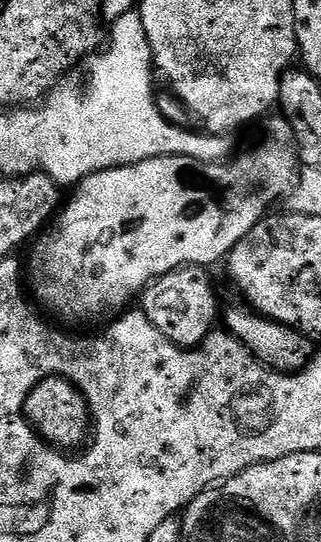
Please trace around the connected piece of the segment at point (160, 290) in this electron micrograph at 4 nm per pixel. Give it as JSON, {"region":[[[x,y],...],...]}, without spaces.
{"region":[[[184,267],[166,273],[158,281],[152,281],[141,294],[141,311],[151,320],[157,331],[180,347],[198,347],[212,332],[211,317],[207,314],[206,297],[211,293],[211,281],[199,267]]]}

